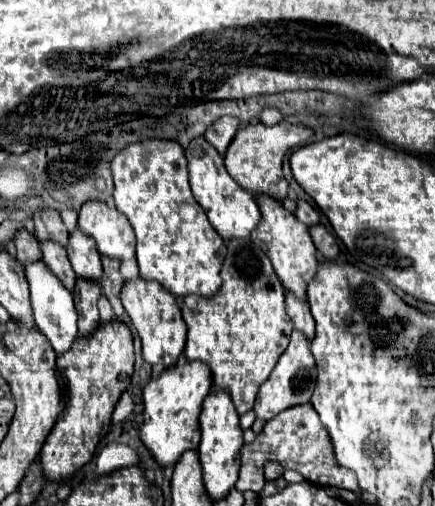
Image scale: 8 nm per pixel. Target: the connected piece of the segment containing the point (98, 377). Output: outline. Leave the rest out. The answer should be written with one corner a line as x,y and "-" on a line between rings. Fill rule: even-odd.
118,321
100,325
88,339
74,341
72,349
60,355
56,363
58,367
64,367
64,377
68,381
68,405
40,451
42,473
50,483
70,479
78,469
82,469
94,457
100,441
108,433
112,411
130,385
130,377
134,373
130,329

